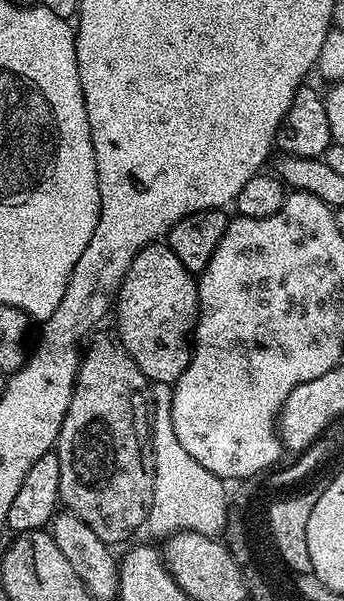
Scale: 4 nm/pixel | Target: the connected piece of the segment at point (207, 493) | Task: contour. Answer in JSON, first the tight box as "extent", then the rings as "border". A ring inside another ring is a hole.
{"extent":[147,423,230,537],"border":[[[154,423],[151,428],[152,440],[151,471],[155,494],[147,521],[148,531],[212,537],[224,533],[227,528],[226,520],[230,506],[227,496],[225,498],[226,481],[211,474],[207,466],[199,466],[199,462],[195,462],[195,458],[191,458],[191,454],[183,450],[173,424]]]}

